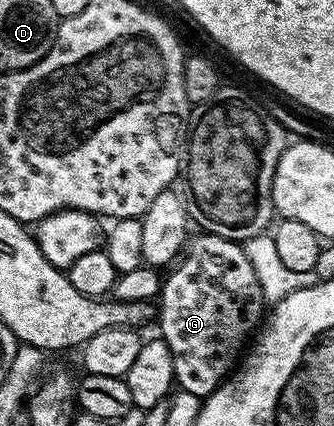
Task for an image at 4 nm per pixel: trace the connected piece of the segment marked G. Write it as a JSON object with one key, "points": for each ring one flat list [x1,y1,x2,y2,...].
{"points":[[201,232,199,236,193,236,187,242,182,260,171,270,173,273,169,277,163,278,158,298,158,321,160,317,159,336,166,347,170,347,175,384,183,392,203,399,209,397,237,368,250,338,257,332,265,316,266,302,258,283,258,275,254,275,254,267,250,267,250,259,246,259,244,254,243,244,222,239,213,233]]}

